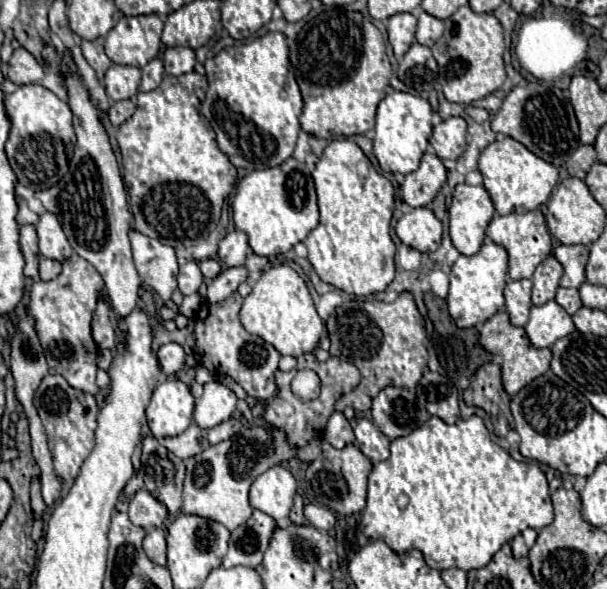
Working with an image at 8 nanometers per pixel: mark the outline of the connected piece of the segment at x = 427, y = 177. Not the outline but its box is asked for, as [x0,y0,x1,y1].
[401,152,447,208]

